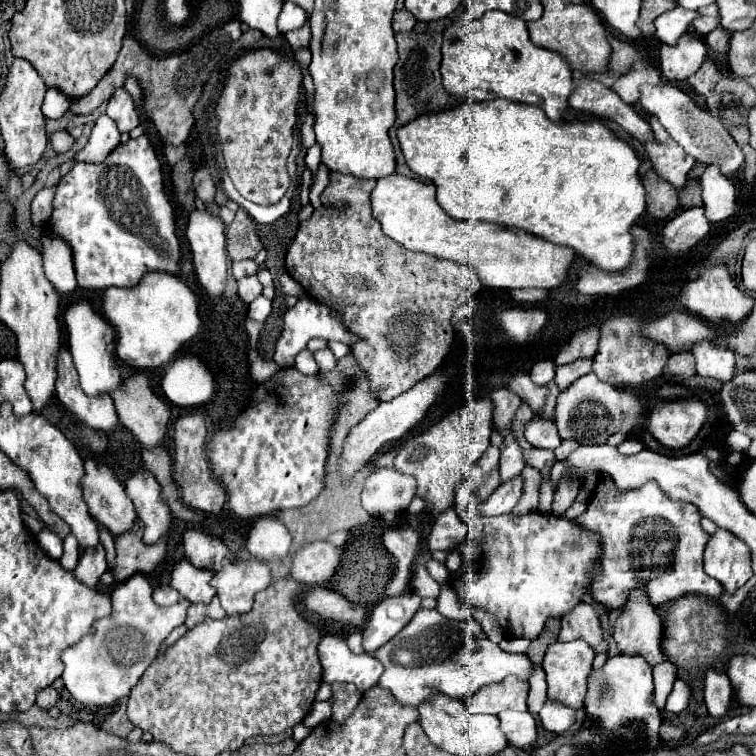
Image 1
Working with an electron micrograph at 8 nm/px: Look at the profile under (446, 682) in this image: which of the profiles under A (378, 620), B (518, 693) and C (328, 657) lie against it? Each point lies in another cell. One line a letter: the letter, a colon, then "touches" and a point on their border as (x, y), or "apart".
A: touches (399, 631)
B: touches (498, 682)
C: touches (383, 666)

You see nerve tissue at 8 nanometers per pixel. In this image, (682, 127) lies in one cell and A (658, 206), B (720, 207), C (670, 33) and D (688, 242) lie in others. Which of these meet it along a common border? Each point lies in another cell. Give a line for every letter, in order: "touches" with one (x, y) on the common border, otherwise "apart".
A: apart
B: touches (720, 169)
C: apart
D: apart

